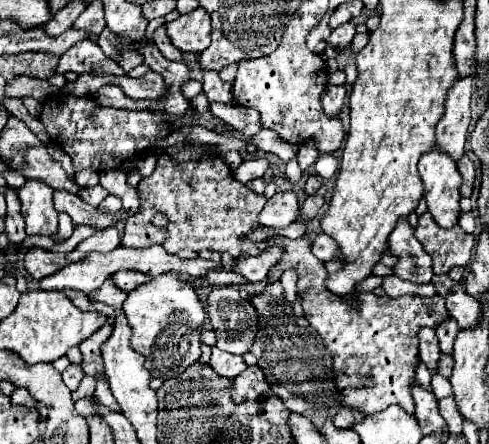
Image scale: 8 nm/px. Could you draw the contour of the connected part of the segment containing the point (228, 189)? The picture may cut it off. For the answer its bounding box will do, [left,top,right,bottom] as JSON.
[121,155,267,259]

